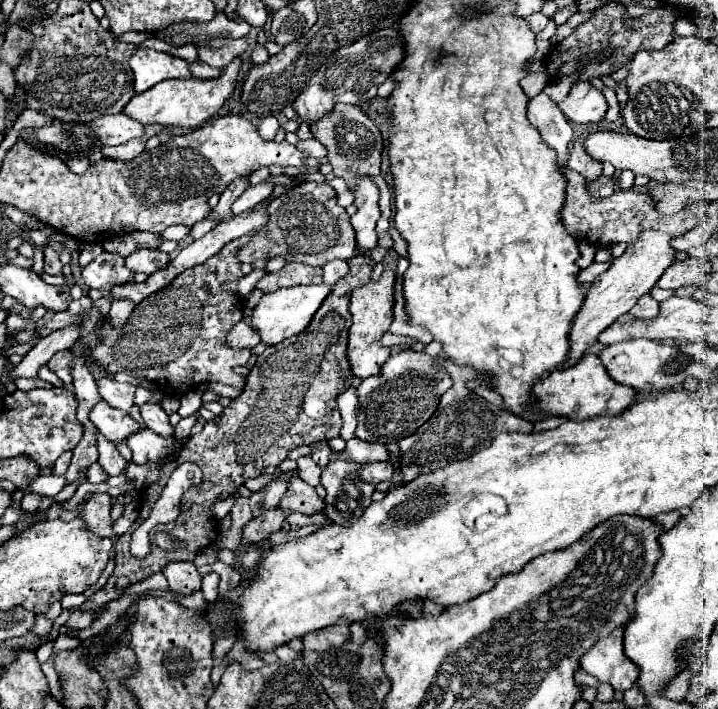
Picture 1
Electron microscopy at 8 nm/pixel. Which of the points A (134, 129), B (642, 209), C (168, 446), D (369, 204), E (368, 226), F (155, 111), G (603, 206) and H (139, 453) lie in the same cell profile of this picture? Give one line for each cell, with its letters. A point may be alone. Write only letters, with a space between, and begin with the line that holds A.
A
B G
C H
D E
F

